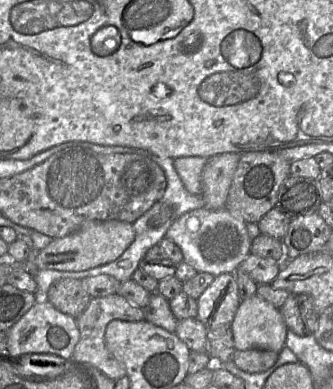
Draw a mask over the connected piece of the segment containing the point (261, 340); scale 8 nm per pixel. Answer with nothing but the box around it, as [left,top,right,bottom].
[230,294,288,353]

